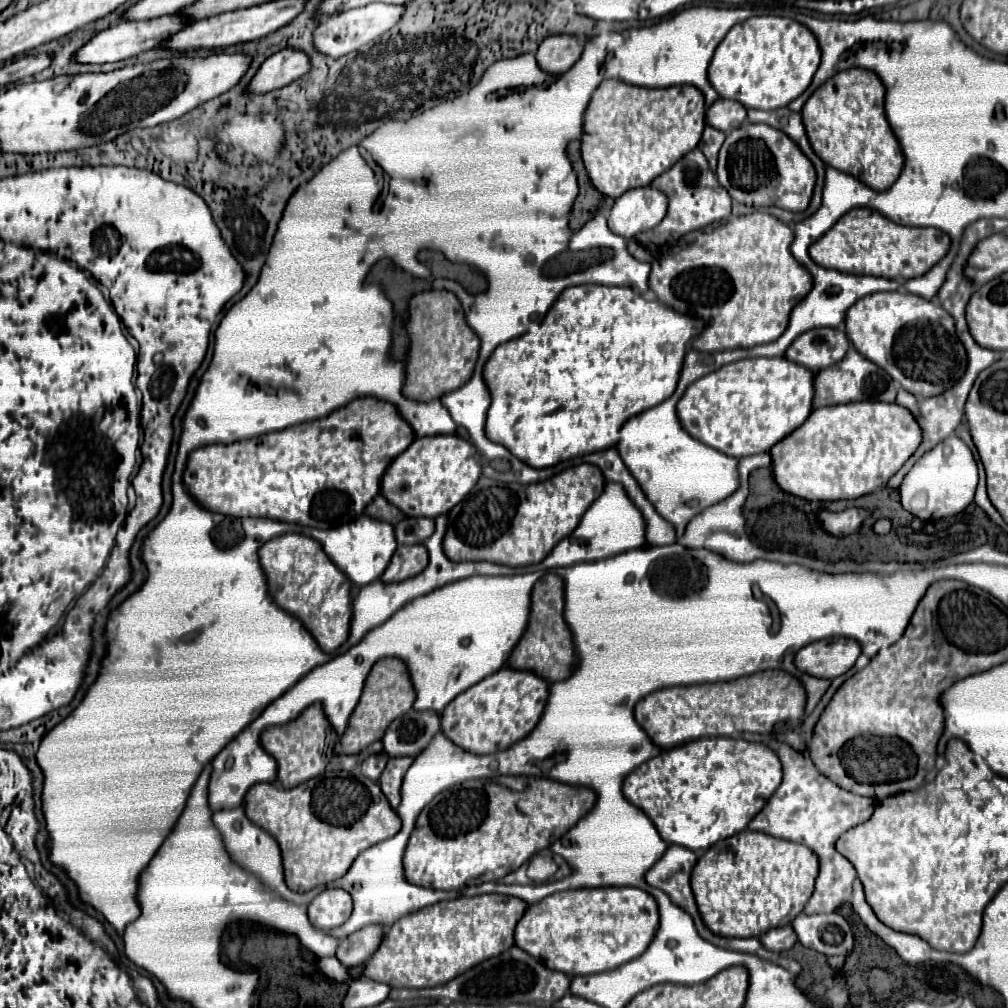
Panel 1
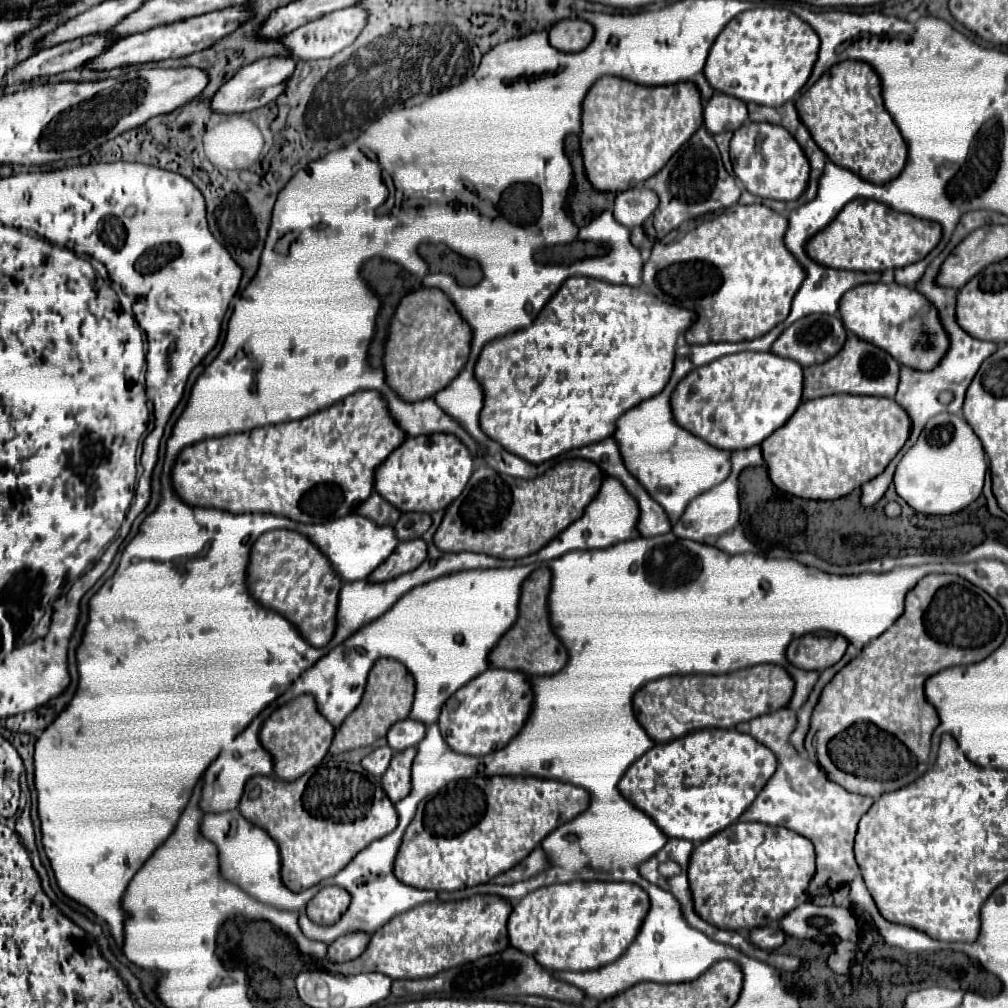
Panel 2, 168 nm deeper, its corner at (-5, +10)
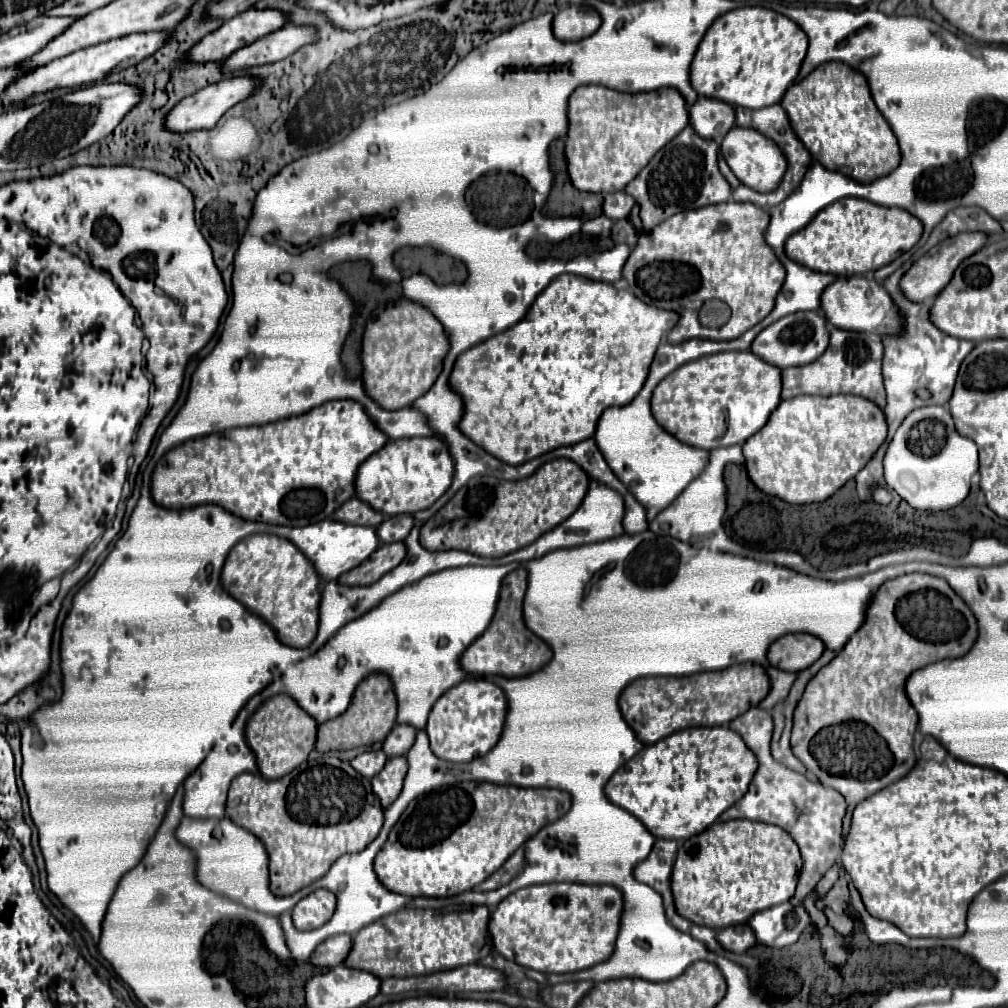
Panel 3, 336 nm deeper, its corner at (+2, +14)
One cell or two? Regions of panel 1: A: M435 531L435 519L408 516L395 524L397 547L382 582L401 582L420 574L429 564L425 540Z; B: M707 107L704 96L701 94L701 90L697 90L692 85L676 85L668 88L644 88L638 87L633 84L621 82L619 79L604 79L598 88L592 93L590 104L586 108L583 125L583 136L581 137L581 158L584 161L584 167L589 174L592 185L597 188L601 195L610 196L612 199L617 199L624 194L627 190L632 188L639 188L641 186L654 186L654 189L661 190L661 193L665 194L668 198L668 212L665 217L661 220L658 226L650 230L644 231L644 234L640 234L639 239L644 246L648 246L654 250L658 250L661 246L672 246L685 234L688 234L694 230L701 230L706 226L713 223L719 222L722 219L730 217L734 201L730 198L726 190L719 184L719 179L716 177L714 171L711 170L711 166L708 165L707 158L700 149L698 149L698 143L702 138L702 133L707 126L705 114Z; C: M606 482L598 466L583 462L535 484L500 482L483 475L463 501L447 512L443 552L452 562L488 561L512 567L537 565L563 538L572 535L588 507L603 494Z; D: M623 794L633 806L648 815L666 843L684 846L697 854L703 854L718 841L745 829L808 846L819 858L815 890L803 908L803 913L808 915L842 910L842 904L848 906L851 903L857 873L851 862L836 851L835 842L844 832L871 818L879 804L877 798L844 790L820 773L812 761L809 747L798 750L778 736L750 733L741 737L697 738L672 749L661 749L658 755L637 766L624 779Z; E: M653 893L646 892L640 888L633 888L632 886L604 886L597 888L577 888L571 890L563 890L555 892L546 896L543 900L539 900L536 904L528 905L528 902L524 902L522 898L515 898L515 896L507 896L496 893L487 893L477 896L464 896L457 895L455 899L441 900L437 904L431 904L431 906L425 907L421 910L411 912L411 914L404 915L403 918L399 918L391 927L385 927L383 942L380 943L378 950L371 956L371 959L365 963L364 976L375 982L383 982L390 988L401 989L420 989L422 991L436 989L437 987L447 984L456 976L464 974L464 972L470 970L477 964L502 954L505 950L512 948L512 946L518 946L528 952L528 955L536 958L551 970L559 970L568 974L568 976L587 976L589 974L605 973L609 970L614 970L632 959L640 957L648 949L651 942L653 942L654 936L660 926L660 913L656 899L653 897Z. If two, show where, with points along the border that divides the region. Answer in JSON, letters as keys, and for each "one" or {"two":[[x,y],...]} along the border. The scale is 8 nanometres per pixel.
{"A":{"two":[[424,543],[410,544],[397,545]]},"B":{"two":[[697,147],[688,151],[660,173],[651,184]]},"C":"one","D":{"two":[[741,738],[764,742],[779,759],[782,770],[781,782],[747,828]]},"E":{"two":[[529,905],[515,926],[513,936],[515,945]]}}

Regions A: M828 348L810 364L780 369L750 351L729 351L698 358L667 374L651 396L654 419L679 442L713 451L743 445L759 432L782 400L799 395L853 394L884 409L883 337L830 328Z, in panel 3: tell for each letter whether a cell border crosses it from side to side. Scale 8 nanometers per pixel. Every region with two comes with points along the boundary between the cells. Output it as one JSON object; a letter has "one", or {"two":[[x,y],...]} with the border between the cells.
{"A":{"two":[[781,369],[780,396],[782,399]]}}

